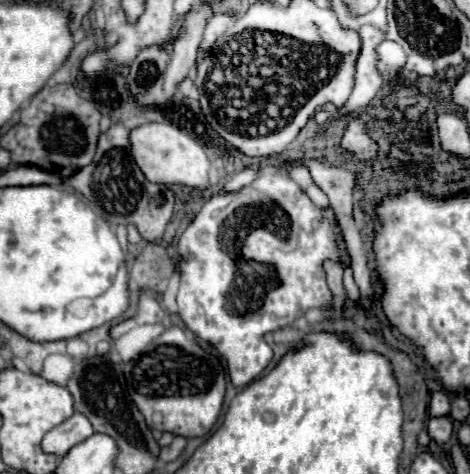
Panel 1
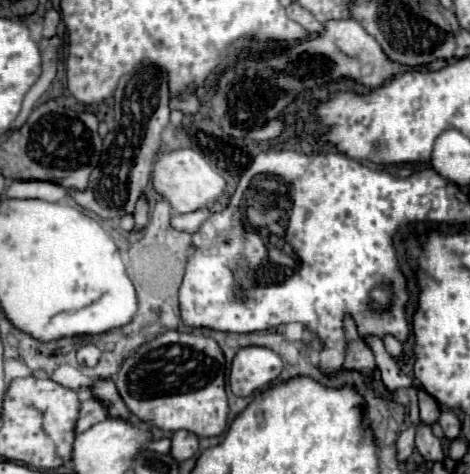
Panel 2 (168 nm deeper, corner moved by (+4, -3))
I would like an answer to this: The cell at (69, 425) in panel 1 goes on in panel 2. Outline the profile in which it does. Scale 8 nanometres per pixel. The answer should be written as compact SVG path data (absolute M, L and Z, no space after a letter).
M90 398L90 400L82 402L80 418L78 418L78 422L76 422L76 434L80 434L80 432L88 430L90 426L98 424L98 422L100 422L100 420L104 420L104 418L106 418L106 408L104 408L98 400Z

